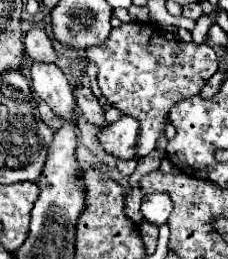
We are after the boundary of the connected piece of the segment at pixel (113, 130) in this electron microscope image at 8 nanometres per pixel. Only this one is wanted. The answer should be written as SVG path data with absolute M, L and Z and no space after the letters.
M120 117L118 121L108 123L104 129L100 129L96 139L108 155L116 159L132 159L136 153L136 135L138 121L134 121L132 117Z

